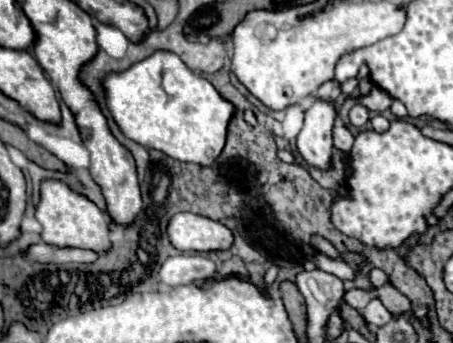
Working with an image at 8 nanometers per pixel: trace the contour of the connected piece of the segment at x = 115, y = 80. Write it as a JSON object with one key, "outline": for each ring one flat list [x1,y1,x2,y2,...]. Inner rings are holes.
{"outline":[[164,50,120,74,110,74,104,90,108,108,126,138,198,166,212,166,218,160,226,146,228,124,236,116,230,100,222,98,206,78,194,74,180,56]]}

